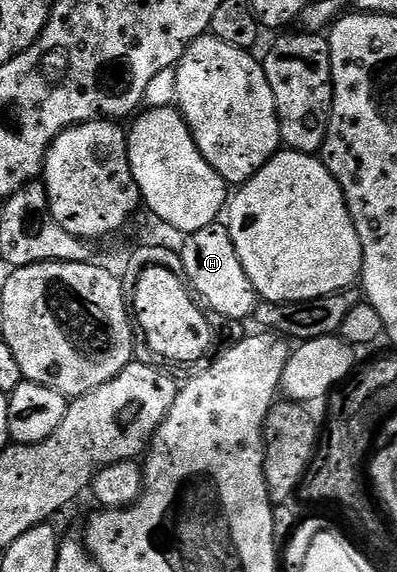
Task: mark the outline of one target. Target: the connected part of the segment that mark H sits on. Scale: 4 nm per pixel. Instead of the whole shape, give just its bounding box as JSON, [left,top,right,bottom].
[182,221,257,321]

